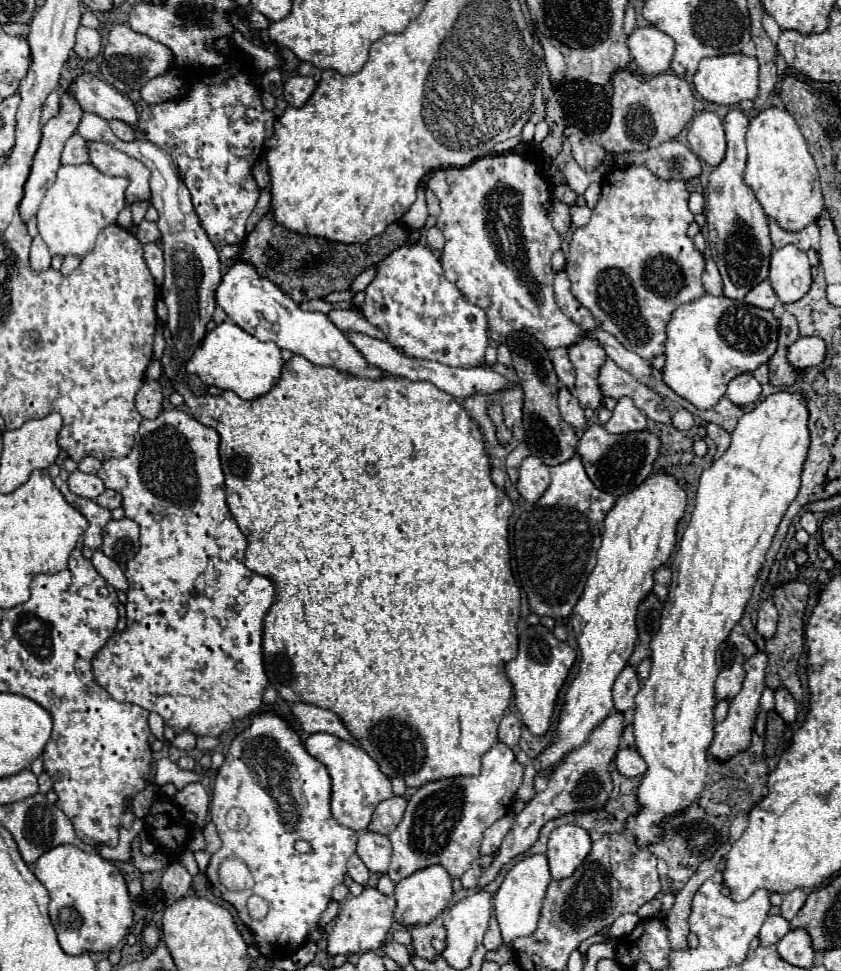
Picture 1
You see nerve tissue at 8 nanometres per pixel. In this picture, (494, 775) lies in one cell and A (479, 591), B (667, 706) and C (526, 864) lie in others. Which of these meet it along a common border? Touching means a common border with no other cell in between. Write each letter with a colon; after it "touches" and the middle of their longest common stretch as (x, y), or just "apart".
A: touches (462, 775)
B: apart
C: apart

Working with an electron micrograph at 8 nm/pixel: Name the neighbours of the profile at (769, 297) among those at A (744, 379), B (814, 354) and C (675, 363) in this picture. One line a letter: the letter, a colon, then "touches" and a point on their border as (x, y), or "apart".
A: apart
B: apart
C: touches (756, 306)

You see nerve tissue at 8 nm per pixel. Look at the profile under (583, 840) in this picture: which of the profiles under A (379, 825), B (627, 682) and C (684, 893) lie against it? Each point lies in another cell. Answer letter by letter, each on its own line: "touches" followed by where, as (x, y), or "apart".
A: apart
B: apart
C: apart

